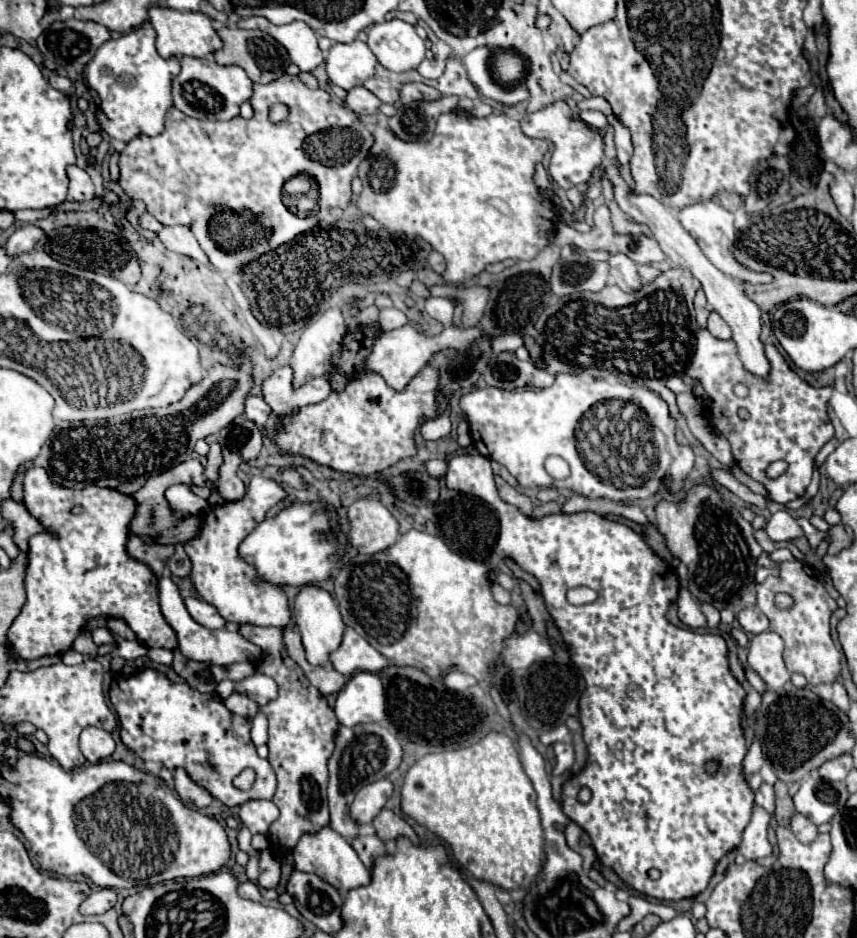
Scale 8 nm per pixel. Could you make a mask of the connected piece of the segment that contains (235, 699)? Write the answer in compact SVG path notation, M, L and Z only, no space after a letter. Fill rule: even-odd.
M236 691L224 701L224 705L226 705L232 713L242 715L242 717L246 717L246 719L252 719L252 717L258 713L258 705L256 705L252 699L248 699L246 695L236 693Z

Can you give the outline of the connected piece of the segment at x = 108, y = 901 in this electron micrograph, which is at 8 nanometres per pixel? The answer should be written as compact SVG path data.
M94 889L94 893L90 893L82 901L80 911L82 915L96 915L96 913L106 913L114 905L116 905L116 893L112 889Z

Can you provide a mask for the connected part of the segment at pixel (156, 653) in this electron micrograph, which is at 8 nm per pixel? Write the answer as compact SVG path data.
M148 649L148 657L150 657L154 663L172 665L172 651L170 651L170 649Z

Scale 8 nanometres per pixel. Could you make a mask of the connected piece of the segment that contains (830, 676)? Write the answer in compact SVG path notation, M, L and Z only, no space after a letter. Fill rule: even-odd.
M782 561L778 563L780 575L766 577L758 583L756 589L756 607L770 619L770 631L778 633L786 647L784 647L784 663L790 673L802 673L808 685L832 683L840 673L840 653L830 637L830 615L838 607L836 601L826 593L820 573L806 565L804 561ZM776 593L790 593L796 599L794 609L776 609L774 595Z

